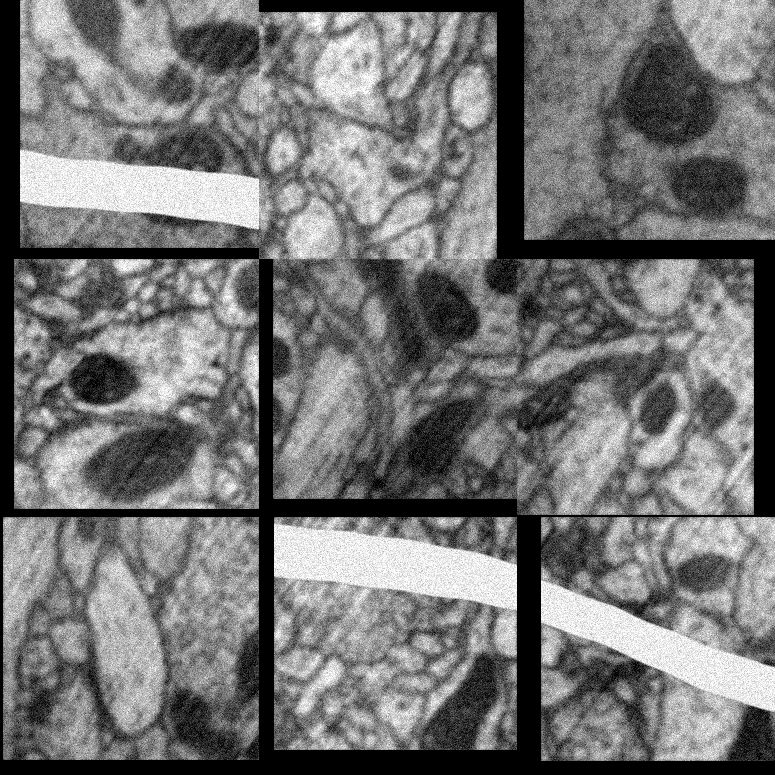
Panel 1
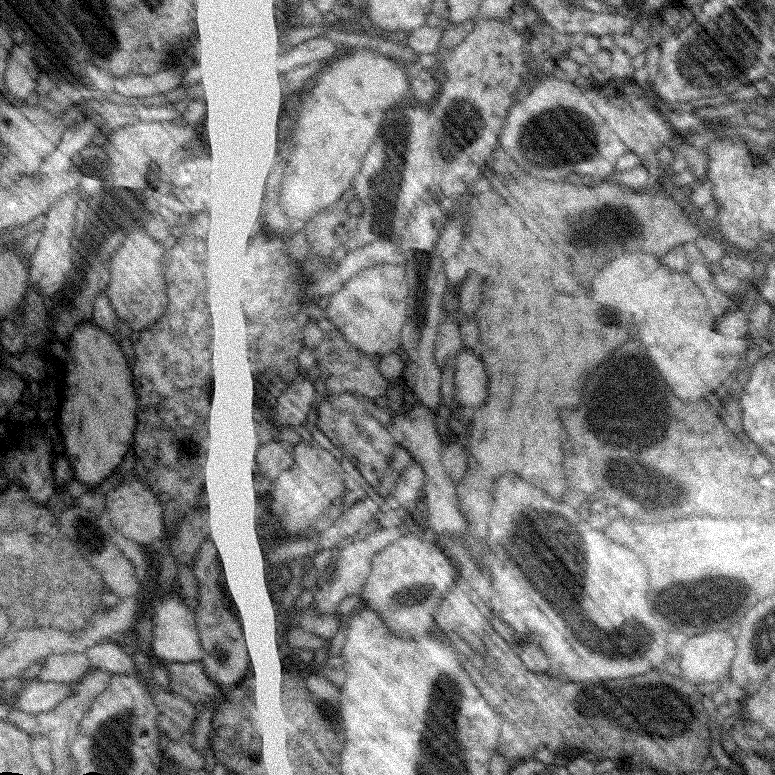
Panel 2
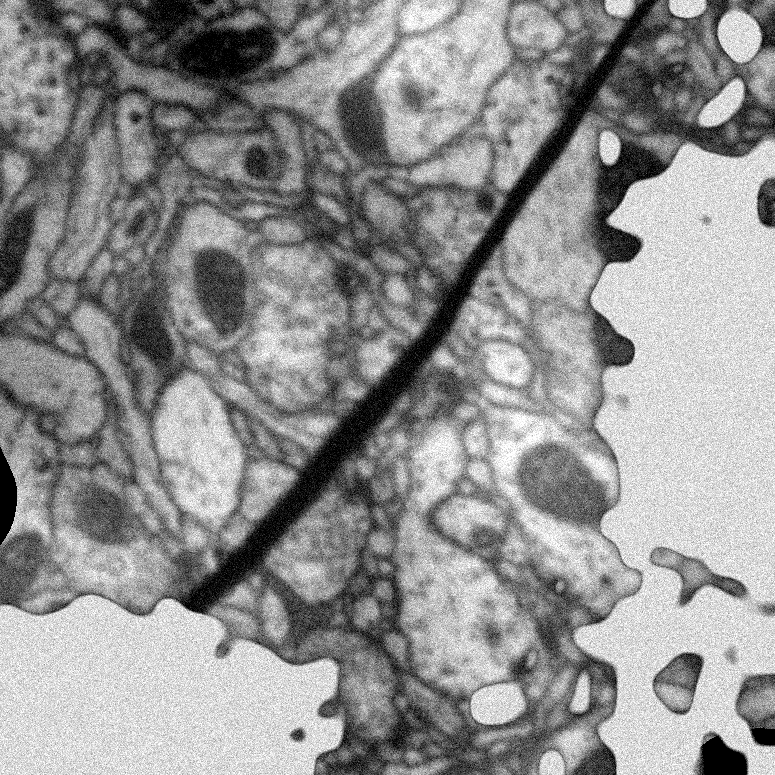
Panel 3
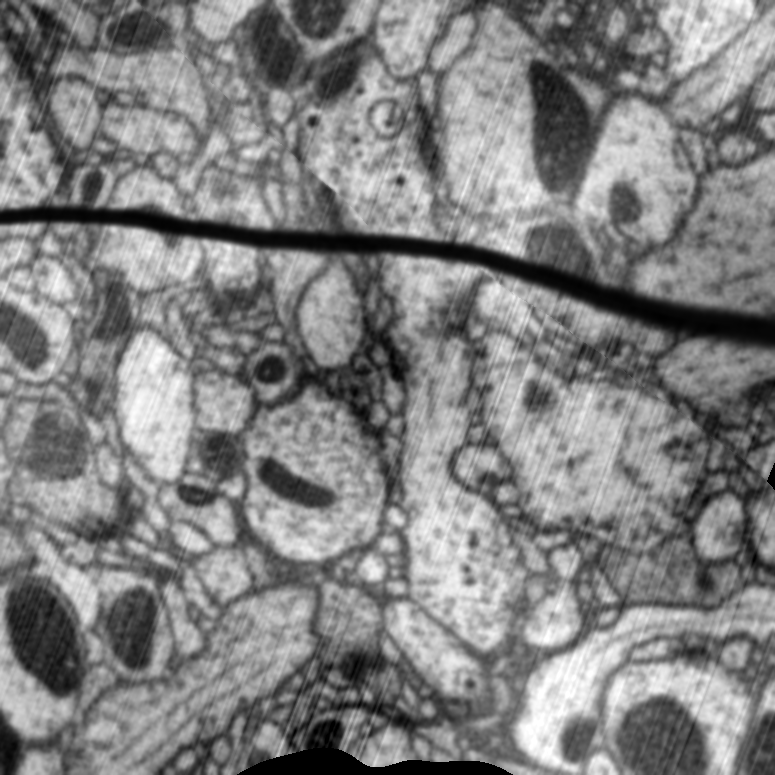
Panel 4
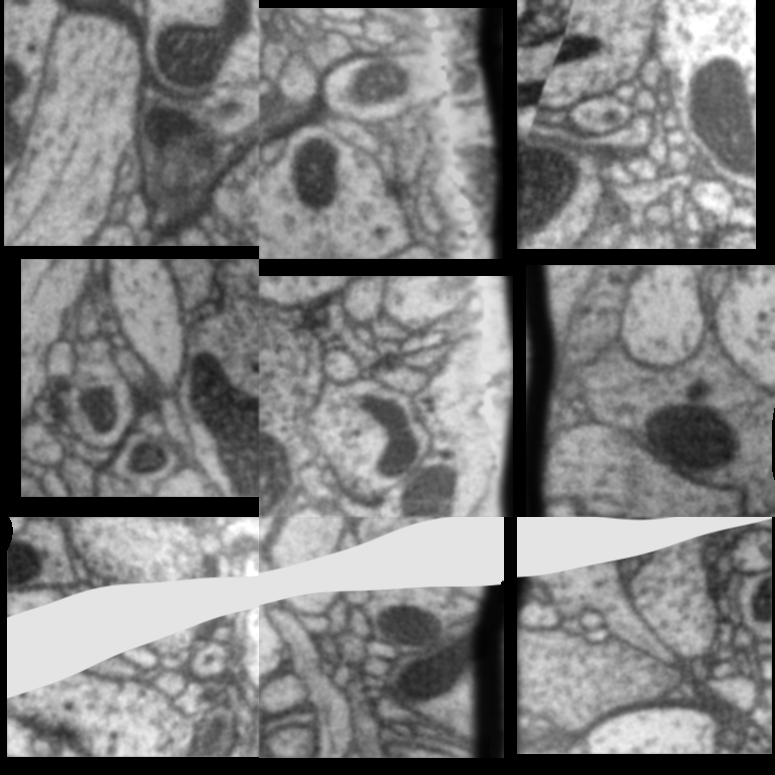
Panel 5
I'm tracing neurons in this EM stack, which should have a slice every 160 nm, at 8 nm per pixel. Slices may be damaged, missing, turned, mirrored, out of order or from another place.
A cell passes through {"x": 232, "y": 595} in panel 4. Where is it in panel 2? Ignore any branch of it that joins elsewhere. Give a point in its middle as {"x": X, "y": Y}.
{"x": 191, "y": 682}

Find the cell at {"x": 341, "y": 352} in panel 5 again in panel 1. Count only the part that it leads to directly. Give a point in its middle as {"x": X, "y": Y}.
{"x": 284, "y": 151}

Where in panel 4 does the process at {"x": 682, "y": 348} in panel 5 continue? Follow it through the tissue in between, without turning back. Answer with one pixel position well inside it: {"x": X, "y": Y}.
{"x": 639, "y": 178}

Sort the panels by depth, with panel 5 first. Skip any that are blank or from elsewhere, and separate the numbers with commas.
5, 1, 2, 3, 4

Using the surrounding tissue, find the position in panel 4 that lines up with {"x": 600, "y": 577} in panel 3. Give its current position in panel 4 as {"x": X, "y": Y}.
{"x": 589, "y": 504}

